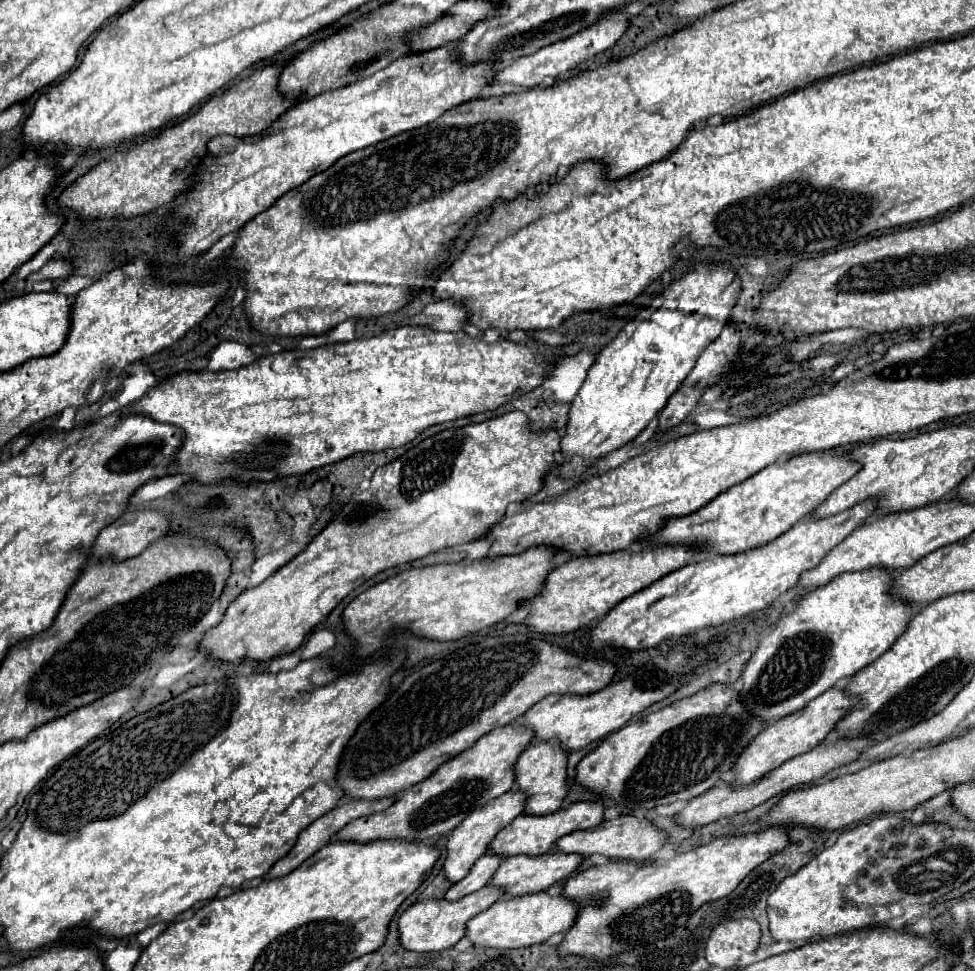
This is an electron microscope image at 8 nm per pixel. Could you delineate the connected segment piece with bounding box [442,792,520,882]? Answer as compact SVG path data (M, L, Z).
M506 792L502 794L500 798L494 798L492 802L488 802L486 806L482 808L476 808L472 814L468 814L454 830L452 834L448 836L448 842L446 842L446 860L442 864L442 872L446 876L446 880L450 882L458 882L462 880L468 870L472 868L472 864L482 856L486 854L486 848L490 844L490 840L502 830L506 828L516 816L520 816L520 794L516 792Z

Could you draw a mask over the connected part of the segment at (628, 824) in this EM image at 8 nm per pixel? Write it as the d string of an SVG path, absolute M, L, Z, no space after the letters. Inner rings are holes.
M618 816L614 820L598 824L594 828L572 832L572 834L560 838L554 844L554 850L564 852L564 854L580 854L584 858L588 858L592 854L602 854L610 860L636 860L636 862L642 862L642 860L652 858L652 854L656 854L664 846L664 842L666 842L666 834L656 830L652 826L652 822L638 820L634 816Z

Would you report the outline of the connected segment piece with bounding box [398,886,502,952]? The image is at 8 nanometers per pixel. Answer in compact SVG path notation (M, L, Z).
M484 886L478 892L472 892L464 896L458 902L444 902L444 900L424 900L418 904L412 904L398 920L398 940L404 950L412 952L440 952L450 946L454 946L466 930L466 922L474 918L476 914L488 910L498 898L502 896L502 890Z

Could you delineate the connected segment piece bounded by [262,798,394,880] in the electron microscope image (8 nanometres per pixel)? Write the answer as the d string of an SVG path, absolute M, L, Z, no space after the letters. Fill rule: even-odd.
M382 798L382 800L376 800L376 802L368 802L368 800L350 800L350 802L342 802L342 806L330 810L330 812L324 814L322 818L314 820L308 828L304 828L304 830L298 834L298 840L296 840L294 848L292 848L284 858L280 858L280 860L266 872L266 876L264 876L262 880L274 880L274 878L286 876L286 874L292 872L296 866L300 866L306 858L310 858L314 852L318 852L324 844L328 844L330 838L332 838L332 834L336 834L336 830L344 828L348 822L352 822L352 820L356 820L356 818L360 818L360 816L370 816L370 814L382 812L382 810L386 810L392 802L394 802L394 798L386 798L386 800Z

